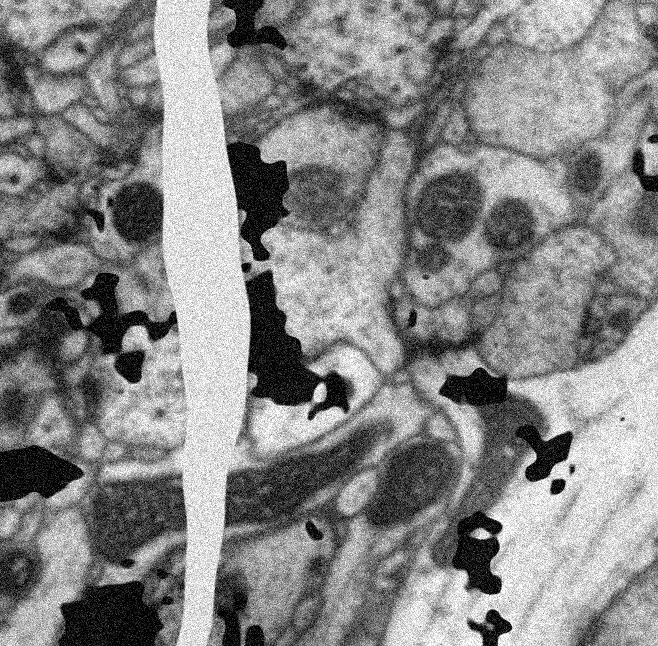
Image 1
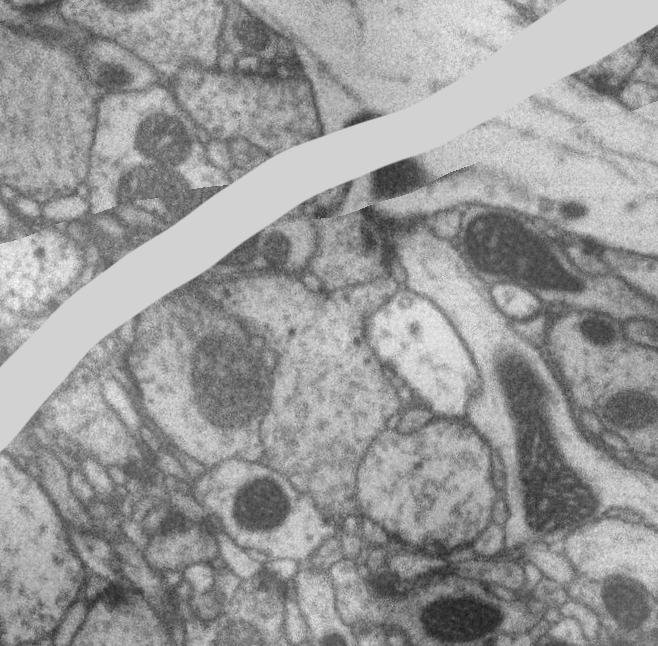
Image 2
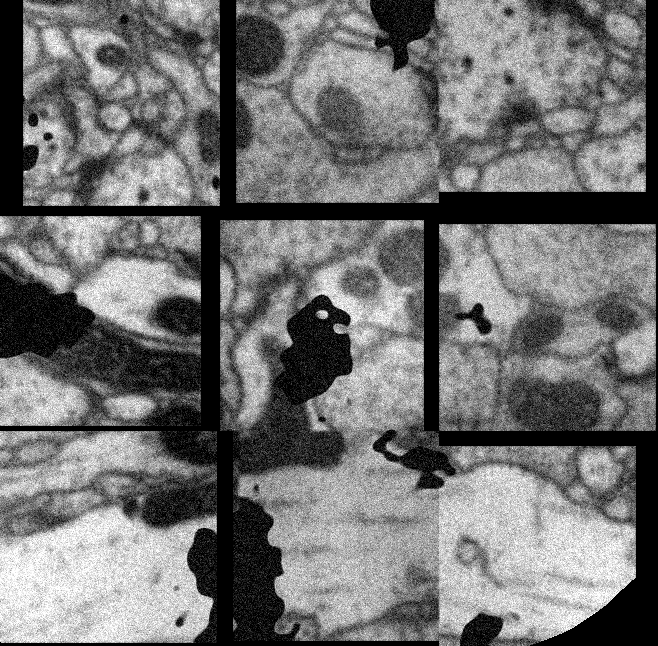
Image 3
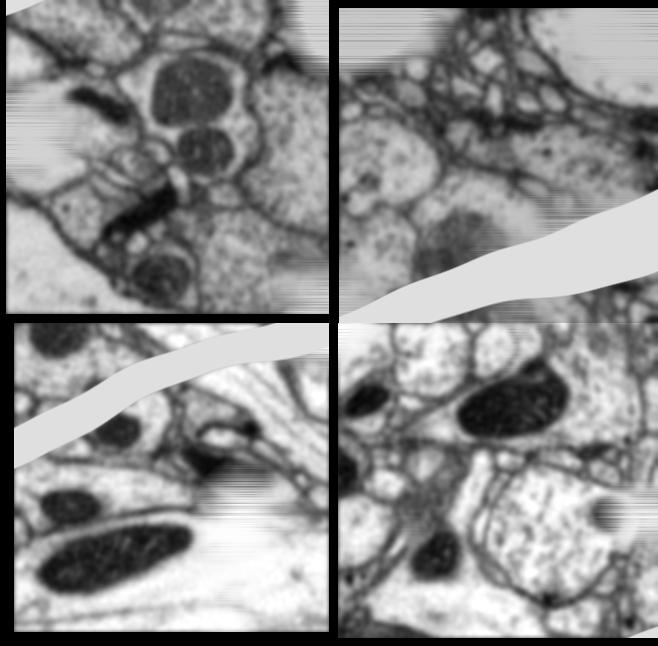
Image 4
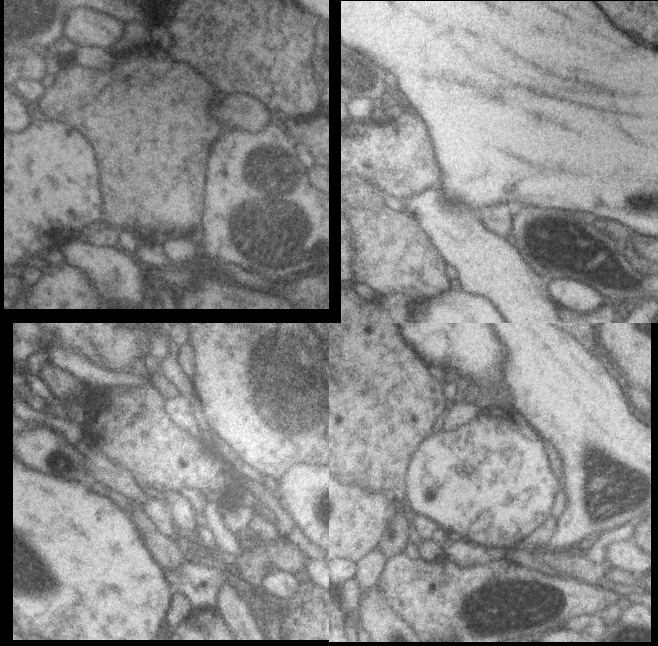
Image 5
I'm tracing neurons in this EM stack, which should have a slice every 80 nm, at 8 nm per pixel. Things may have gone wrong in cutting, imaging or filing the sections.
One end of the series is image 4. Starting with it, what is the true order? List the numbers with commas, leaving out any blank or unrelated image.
4, 5, 2, 1, 3

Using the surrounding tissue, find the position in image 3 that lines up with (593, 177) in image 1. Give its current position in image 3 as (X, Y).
(530, 340)

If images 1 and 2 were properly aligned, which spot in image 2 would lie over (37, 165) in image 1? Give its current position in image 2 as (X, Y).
(194, 572)

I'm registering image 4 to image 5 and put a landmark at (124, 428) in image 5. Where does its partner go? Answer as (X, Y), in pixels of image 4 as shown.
(611, 168)

